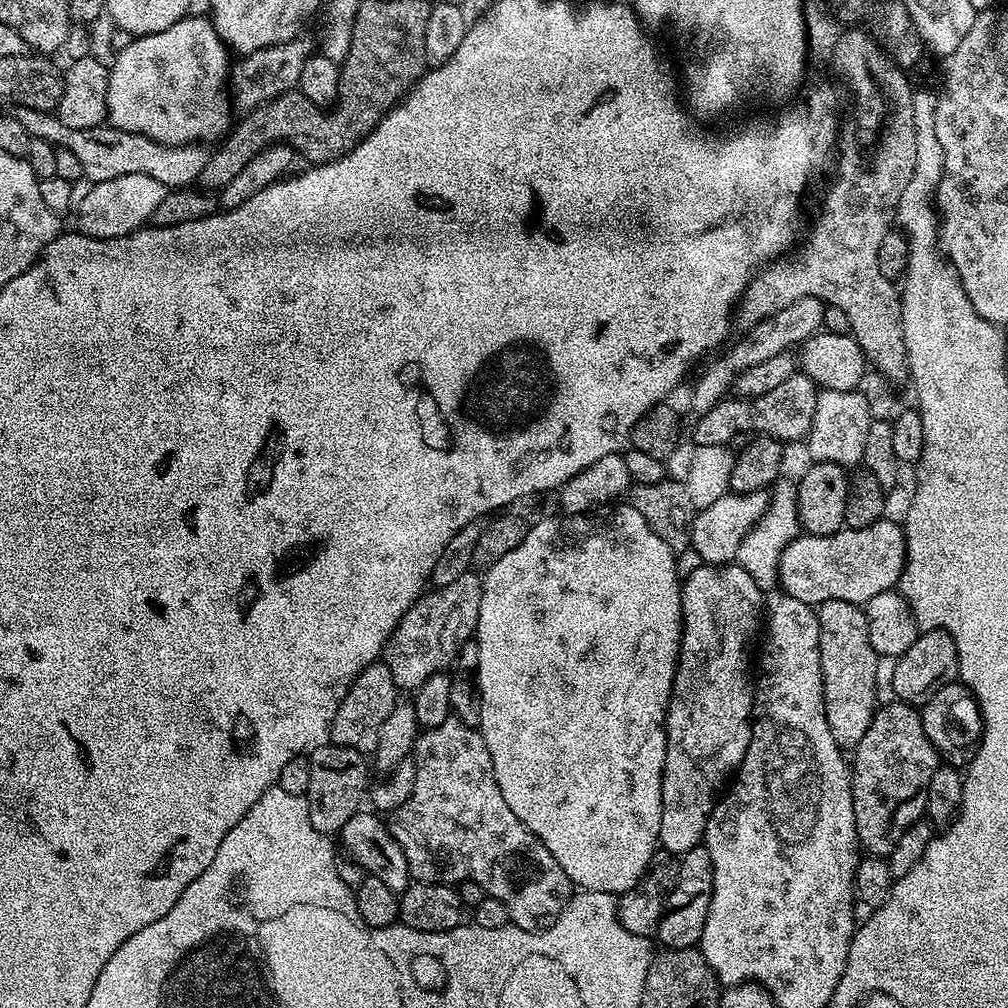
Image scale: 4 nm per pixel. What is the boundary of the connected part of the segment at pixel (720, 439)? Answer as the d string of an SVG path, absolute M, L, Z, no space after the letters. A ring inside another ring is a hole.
M797 374L782 382L782 386L770 390L770 394L723 398L710 410L695 417L691 443L695 446L728 446L736 435L744 433L769 436L781 442L803 441L812 429L817 395L818 385L810 377Z

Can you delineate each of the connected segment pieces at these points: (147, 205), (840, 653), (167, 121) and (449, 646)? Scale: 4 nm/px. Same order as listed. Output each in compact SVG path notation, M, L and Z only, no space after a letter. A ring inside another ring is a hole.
M122 174L122 178L110 178L110 182L92 184L89 189L81 200L79 197L80 209L76 212L75 227L83 235L96 240L129 236L131 232L145 227L169 191L162 182L146 174Z
M824 601L816 608L820 627L820 665L822 666L822 686L824 687L824 709L826 722L830 722L830 734L842 750L855 750L858 742L866 735L878 707L875 696L875 666L877 654L870 646L870 634L863 607L848 601Z
M186 15L160 33L138 36L116 52L116 60L108 69L106 106L107 123L134 134L142 134L155 144L182 146L203 145L204 140L216 140L229 135L234 124L234 108L230 103L230 49L221 40L211 19Z
M469 570L458 578L458 582L450 582L450 586L425 591L410 606L410 610L402 614L382 653L382 663L390 670L390 678L401 693L415 693L426 678L453 667L460 644L472 638L478 626L483 589L483 579Z

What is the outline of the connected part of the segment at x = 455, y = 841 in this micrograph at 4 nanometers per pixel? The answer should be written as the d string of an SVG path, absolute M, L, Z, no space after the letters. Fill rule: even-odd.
M449 718L442 722L440 726L425 728L421 731L420 735L416 737L416 746L412 749L410 759L416 766L414 770L414 790L410 790L410 796L406 798L406 802L402 802L402 806L398 806L387 821L392 837L398 842L398 846L402 846L402 854L406 854L409 877L421 884L450 884L456 886L461 880L478 882L478 885L482 886L482 890L487 895L498 899L506 906L506 910L509 911L509 921L515 927L527 932L545 932L547 928L554 926L554 922L558 922L562 910L574 895L573 882L566 874L566 870L562 870L562 866L558 866L554 854L550 854L550 850L546 850L542 841L521 822L518 814L514 814L514 810L510 810L510 806L506 806L506 798L502 798L498 778L494 778L494 762L490 758L490 750L486 750L486 742L479 731L457 718Z

